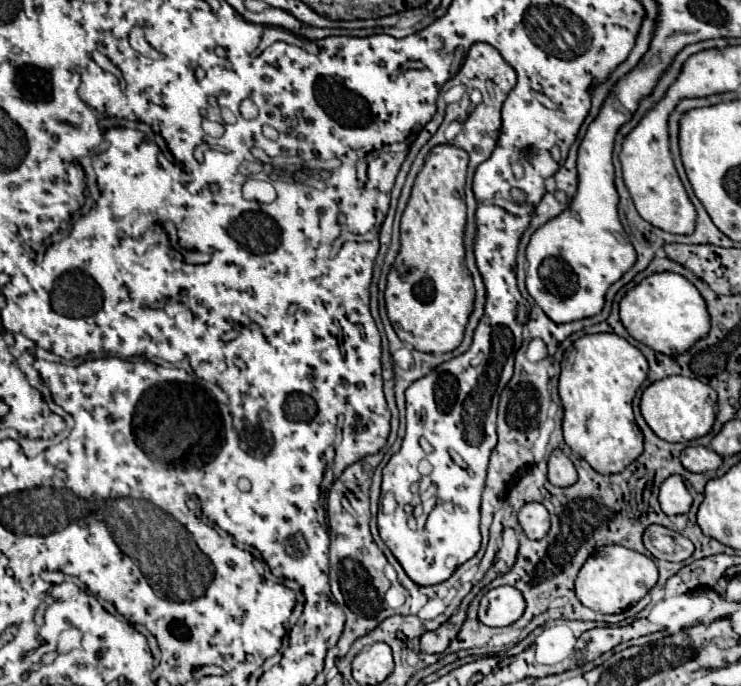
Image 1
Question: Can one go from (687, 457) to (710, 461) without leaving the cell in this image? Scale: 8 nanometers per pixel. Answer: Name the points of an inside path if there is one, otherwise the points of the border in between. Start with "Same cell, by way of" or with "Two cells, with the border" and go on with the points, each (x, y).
Same cell, by way of (697, 467)

